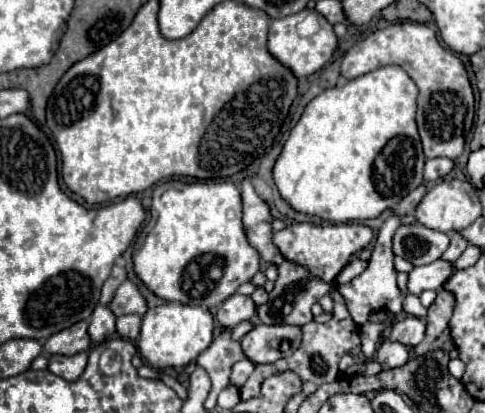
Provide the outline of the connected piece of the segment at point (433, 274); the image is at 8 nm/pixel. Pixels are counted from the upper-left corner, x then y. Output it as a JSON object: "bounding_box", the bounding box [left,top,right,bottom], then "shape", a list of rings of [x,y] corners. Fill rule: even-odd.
{"bounding_box":[407,259,453,297],"shape":[[[437,259],[429,265],[423,265],[423,267],[415,267],[409,273],[407,295],[419,297],[427,289],[441,289],[441,285],[445,283],[445,279],[449,279],[451,273],[453,273],[451,263],[445,263],[443,259]]]}

